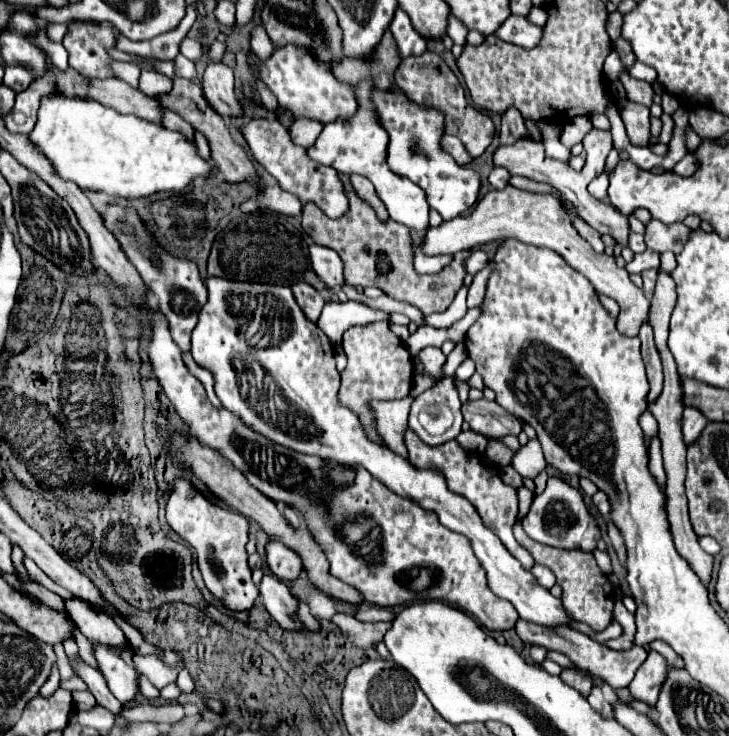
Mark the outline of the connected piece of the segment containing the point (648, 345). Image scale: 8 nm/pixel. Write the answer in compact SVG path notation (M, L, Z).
M650 318L642 324L638 338L642 340L642 358L644 358L646 374L648 374L648 382L650 382L648 400L656 400L656 396L660 396L660 392L662 392L662 362L660 362L658 348L654 344L654 332L650 326Z

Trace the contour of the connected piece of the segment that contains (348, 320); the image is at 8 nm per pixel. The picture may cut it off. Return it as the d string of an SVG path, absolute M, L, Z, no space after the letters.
M348 300L348 302L328 302L322 310L322 316L318 320L318 328L330 338L332 344L340 344L342 342L342 334L350 328L350 326L364 326L364 324L372 324L372 322L388 322L390 320L390 312L384 310L376 310L364 302L356 302L356 300Z

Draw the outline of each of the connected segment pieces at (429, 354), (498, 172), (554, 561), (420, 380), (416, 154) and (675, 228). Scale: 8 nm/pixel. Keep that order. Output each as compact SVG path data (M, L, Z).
M422 348L422 350L418 352L418 360L420 360L420 364L424 366L424 370L428 370L428 372L434 374L434 376L440 376L438 372L440 372L446 356L442 354L440 348Z
M494 168L492 172L490 172L490 176L488 176L488 182L496 188L496 190L500 190L500 188L504 188L506 184L508 184L508 178L510 178L510 172L506 170L506 168Z
M520 522L514 524L514 536L516 540L534 556L536 564L542 564L542 566L548 566L554 574L556 574L556 584L562 588L562 604L564 608L568 610L568 614L578 620L578 622L584 622L588 624L590 628L594 630L604 630L612 618L614 618L614 588L608 580L606 574L602 574L602 570L598 568L596 560L592 554L588 552L560 552L558 548L550 548L550 546L544 546L536 540L532 540L524 528L520 526Z
M422 370L418 375L414 377L414 384L412 386L412 390L409 392L409 396L416 398L416 396L431 388L434 386L434 384L434 379Z
M394 84L390 90L372 90L374 110L380 118L380 124L390 136L386 162L388 166L400 174L408 176L414 184L418 184L428 198L430 208L438 210L444 220L452 220L462 212L470 210L478 200L480 190L480 176L472 168L458 166L454 158L442 150L444 138L444 112L434 106L422 106L408 96Z
M650 220L646 224L646 246L656 250L656 252L674 252L680 254L684 244L688 242L692 230L688 226L684 226L682 222L676 224L662 224L660 220Z

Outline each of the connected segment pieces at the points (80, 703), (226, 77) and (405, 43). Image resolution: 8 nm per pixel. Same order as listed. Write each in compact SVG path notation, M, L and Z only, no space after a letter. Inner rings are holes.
M72 692L72 698L74 698L74 704L78 710L88 710L88 708L96 706L96 700L92 698L90 692Z
M208 64L202 76L202 92L208 104L222 116L222 118L242 118L244 108L236 96L234 88L234 72L224 64Z
M396 10L392 20L392 34L398 46L400 58L408 56L420 56L420 52L426 50L426 42L420 38L420 34L412 28L412 22L408 20L408 14L404 10Z

